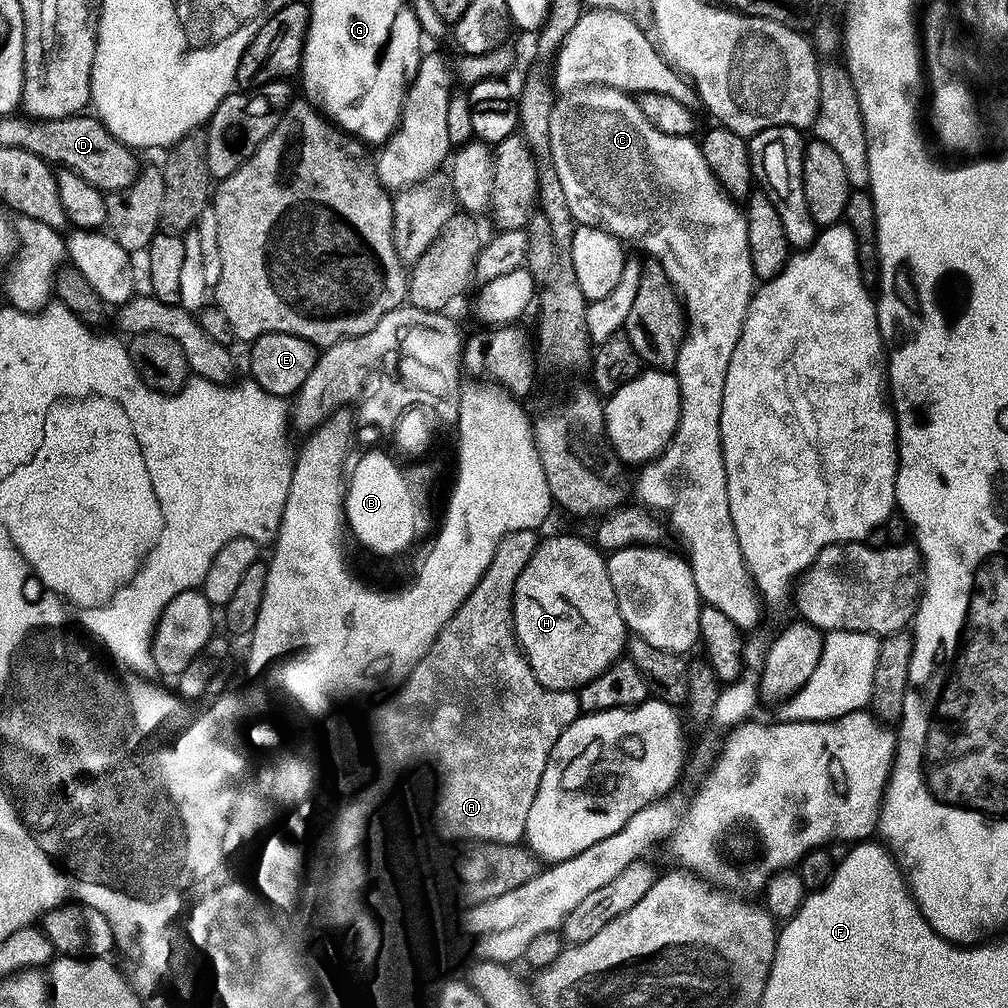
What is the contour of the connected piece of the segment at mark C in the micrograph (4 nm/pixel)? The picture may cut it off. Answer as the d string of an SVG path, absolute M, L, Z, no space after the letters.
M600 85L565 91L555 99L551 108L549 128L550 164L563 187L575 223L597 226L622 242L638 244L647 257L660 262L682 301L686 313L686 335L680 343L674 369L680 381L680 421L668 447L655 460L639 469L636 496L640 500L637 501L663 517L667 527L680 535L701 601L722 610L722 614L726 614L726 618L730 618L730 622L737 624L741 630L749 630L760 620L762 597L744 564L738 534L734 534L720 441L726 370L730 366L734 346L738 346L748 303L752 301L758 284L752 272L741 205L726 194L706 162L701 145L693 137L660 132L644 116L637 99L625 91Z

